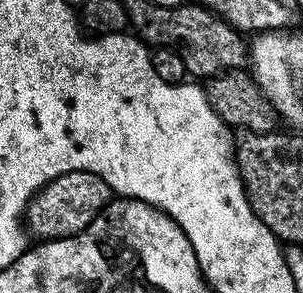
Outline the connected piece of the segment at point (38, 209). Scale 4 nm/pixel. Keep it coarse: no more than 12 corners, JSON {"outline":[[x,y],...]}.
{"outline":[[69,172],[27,204],[36,239],[72,238],[113,192],[93,172]]}

